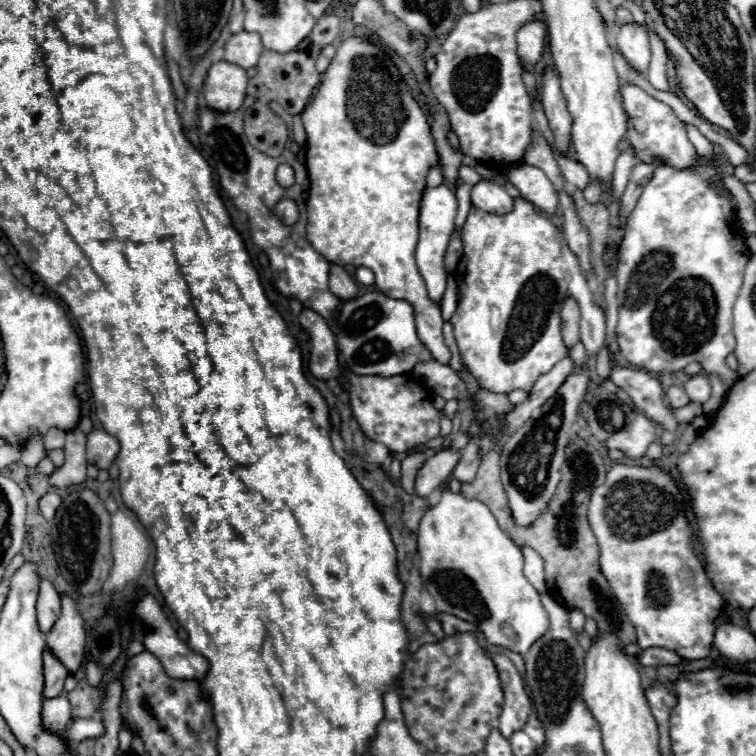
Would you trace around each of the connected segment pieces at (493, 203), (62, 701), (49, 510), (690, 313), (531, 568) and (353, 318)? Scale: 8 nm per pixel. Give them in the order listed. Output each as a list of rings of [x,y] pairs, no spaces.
[[[480,180],[472,188],[472,204],[484,212],[492,214],[506,214],[512,210],[512,198],[504,190],[504,186],[492,180]]]
[[[64,694],[46,698],[44,706],[42,706],[42,718],[44,718],[44,726],[48,726],[48,730],[64,732],[66,726],[72,722],[72,708],[70,708],[68,698]]]
[[[48,492],[48,494],[44,494],[44,496],[40,498],[40,502],[38,502],[38,506],[40,506],[40,510],[42,510],[42,514],[44,514],[46,520],[50,520],[50,518],[54,516],[58,504],[60,504],[60,496],[58,496],[56,492]]]
[[[714,146],[714,154],[712,160],[704,158],[704,156],[696,156],[696,162],[686,168],[686,170],[678,170],[666,164],[660,164],[652,176],[652,180],[644,186],[642,196],[638,198],[636,208],[632,210],[632,214],[628,216],[626,222],[626,236],[622,240],[620,246],[620,268],[616,270],[616,278],[618,278],[618,300],[620,300],[620,310],[618,310],[618,326],[616,326],[616,340],[620,344],[620,352],[622,356],[636,368],[644,368],[648,372],[678,372],[684,370],[684,366],[688,366],[690,362],[700,362],[704,372],[716,372],[722,376],[722,380],[732,386],[738,380],[738,374],[726,366],[726,356],[734,352],[736,346],[736,338],[732,332],[732,308],[734,302],[738,298],[738,292],[742,288],[742,280],[744,280],[744,266],[750,258],[748,246],[746,246],[746,238],[742,236],[742,230],[738,226],[738,218],[736,218],[736,210],[734,210],[734,198],[730,194],[722,194],[720,190],[724,190],[724,182],[722,176],[732,176],[734,174],[734,166],[730,164],[730,160],[720,158],[720,146]]]
[[[522,546],[522,554],[526,558],[526,562],[524,562],[524,576],[528,578],[528,582],[538,592],[544,592],[546,590],[546,582],[544,582],[544,562],[542,562],[540,554],[534,552],[528,546]]]
[[[370,290],[364,296],[346,300],[338,324],[332,324],[336,342],[342,354],[342,364],[354,374],[410,374],[416,364],[430,362],[430,350],[416,334],[416,320],[410,302],[386,296],[380,290]]]

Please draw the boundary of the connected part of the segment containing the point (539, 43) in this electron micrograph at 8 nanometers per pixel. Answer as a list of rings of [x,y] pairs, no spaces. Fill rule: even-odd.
[[[528,22],[518,30],[516,44],[518,44],[518,56],[524,64],[536,64],[542,56],[544,48],[544,36],[546,36],[546,24],[544,22]]]

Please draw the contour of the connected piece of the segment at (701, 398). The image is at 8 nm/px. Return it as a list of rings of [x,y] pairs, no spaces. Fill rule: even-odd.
[[[696,374],[696,376],[692,376],[692,378],[684,384],[684,390],[686,390],[686,394],[690,396],[692,402],[700,402],[700,404],[704,404],[704,402],[710,398],[710,394],[712,394],[712,390],[710,390],[710,380],[708,380],[706,374]]]

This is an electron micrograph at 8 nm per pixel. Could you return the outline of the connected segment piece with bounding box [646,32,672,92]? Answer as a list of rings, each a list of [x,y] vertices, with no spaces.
[[[650,32],[650,38],[652,38],[652,62],[648,66],[648,80],[650,84],[656,88],[656,90],[664,90],[664,92],[672,92],[672,86],[668,82],[668,76],[666,76],[666,60],[668,60],[668,54],[666,54],[666,46],[664,42],[658,38],[656,32]]]

